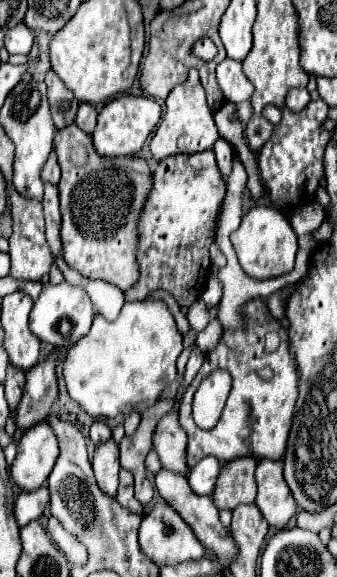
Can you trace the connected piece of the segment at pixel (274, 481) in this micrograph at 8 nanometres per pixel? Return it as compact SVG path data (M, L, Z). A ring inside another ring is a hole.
M262 459L256 467L256 507L264 515L270 527L284 529L290 517L296 515L296 503L282 477L282 461Z

